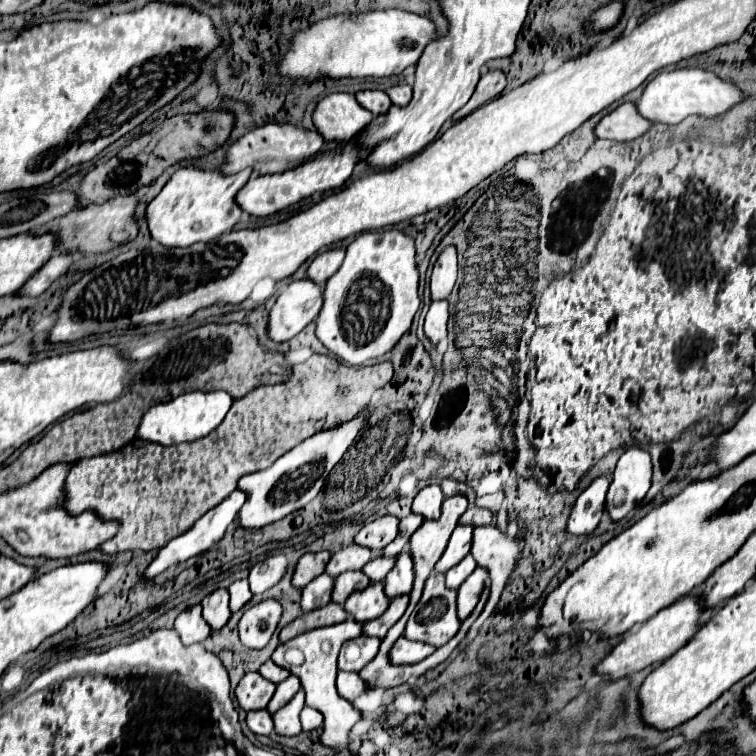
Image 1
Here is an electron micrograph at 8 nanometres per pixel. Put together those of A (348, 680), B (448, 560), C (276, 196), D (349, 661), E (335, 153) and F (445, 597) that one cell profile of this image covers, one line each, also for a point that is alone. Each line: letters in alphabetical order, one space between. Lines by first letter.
A
B
C E
D
F

